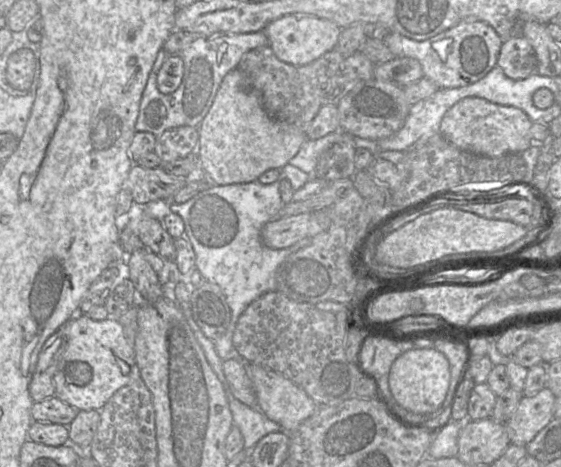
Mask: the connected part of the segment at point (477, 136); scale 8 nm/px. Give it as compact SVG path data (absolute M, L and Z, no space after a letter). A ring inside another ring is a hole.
M467 97L445 113L440 124L440 134L462 151L497 158L527 150L533 144L530 134L532 124L530 118L518 108L494 104L482 98Z

